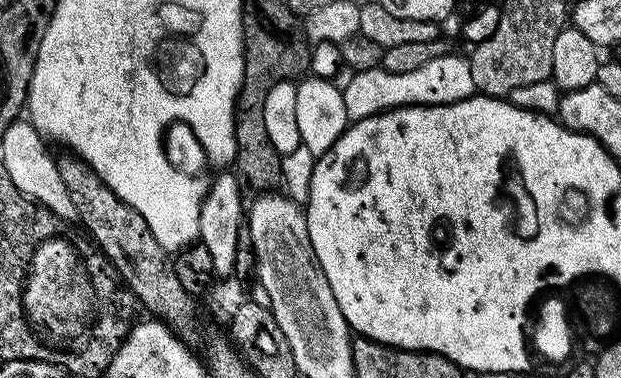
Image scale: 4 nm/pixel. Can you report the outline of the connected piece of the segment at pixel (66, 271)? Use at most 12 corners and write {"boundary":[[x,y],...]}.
{"boundary":[[64,237],[42,241],[23,313],[56,341],[91,324],[93,280]]}

